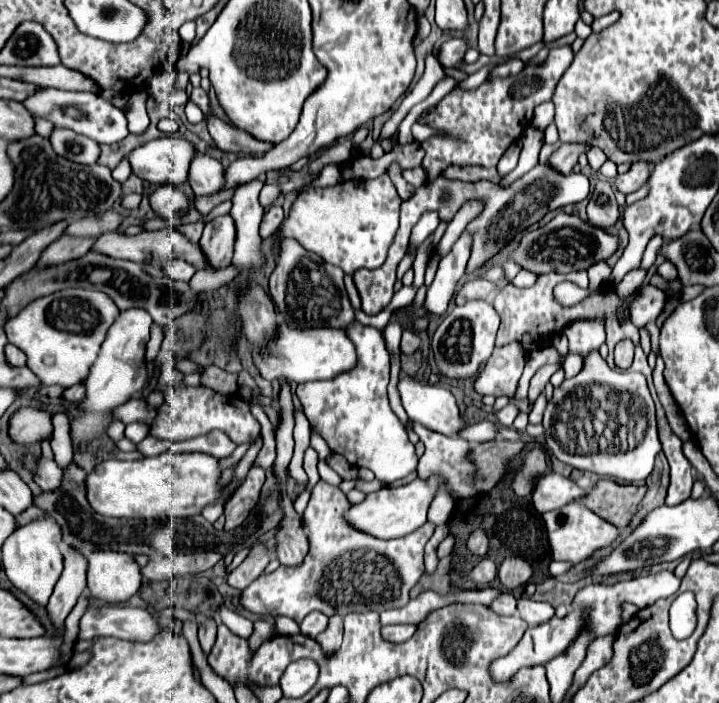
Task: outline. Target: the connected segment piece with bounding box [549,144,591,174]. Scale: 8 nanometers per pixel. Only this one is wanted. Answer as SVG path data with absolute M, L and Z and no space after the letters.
M561 144L561 148L551 154L549 164L555 166L555 170L559 170L559 172L569 174L573 170L573 166L577 164L579 156L585 154L589 148L591 146L587 146L587 144Z

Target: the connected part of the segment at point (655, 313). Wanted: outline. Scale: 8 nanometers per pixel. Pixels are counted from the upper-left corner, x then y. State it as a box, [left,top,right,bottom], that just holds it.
[629,286,665,328]

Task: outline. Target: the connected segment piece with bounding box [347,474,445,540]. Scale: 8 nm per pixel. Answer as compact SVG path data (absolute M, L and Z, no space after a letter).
M433 474L427 480L415 478L413 482L409 482L405 486L383 488L379 492L371 492L371 494L367 494L367 498L361 504L351 506L351 510L347 512L347 522L351 522L355 528L359 528L371 536L385 538L385 540L407 536L425 524L427 510L433 502L435 494L441 490L441 486L445 482L445 478L439 478L439 476L441 474Z

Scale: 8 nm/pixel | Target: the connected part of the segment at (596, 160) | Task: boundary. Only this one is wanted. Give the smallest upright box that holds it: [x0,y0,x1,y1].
[587,148,607,170]

